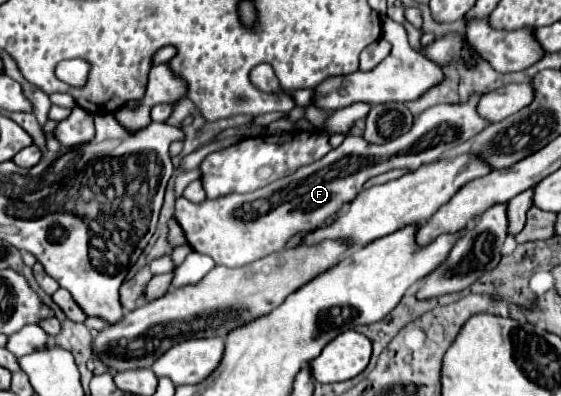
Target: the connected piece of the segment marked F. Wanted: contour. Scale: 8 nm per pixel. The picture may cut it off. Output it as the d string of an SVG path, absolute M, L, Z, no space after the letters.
M472 93L466 103L444 103L430 107L414 119L408 133L382 145L370 145L362 137L348 135L342 145L326 153L326 157L304 165L292 175L272 181L274 185L266 185L264 189L252 193L230 193L216 199L204 199L202 203L192 203L178 197L174 217L182 225L194 251L210 255L216 265L248 265L270 253L282 251L292 235L322 225L326 217L336 213L344 203L350 203L368 179L400 167L414 171L422 163L438 161L444 151L478 135L486 125L490 125L490 121L476 111L480 97L482 93Z

